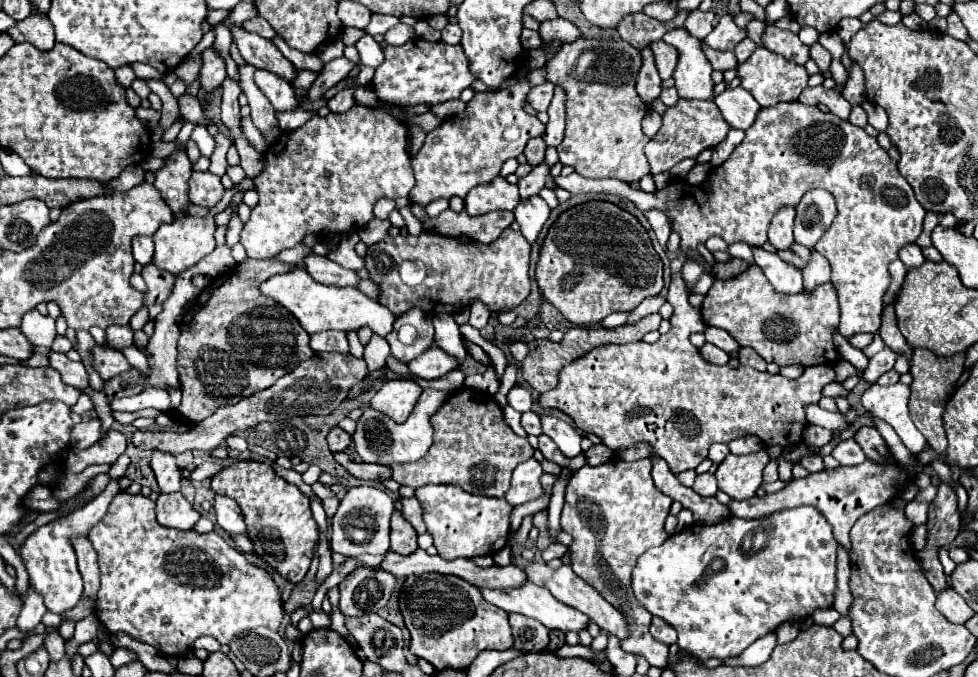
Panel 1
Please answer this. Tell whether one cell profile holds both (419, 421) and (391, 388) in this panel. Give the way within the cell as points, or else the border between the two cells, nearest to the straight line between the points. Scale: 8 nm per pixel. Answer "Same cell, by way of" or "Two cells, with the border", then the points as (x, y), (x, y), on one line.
Two cells, with the border (370, 403), (373, 408), (380, 410), (383, 414), (387, 414), (395, 422), (405, 422), (413, 411), (417, 400), (421, 397), (424, 388)

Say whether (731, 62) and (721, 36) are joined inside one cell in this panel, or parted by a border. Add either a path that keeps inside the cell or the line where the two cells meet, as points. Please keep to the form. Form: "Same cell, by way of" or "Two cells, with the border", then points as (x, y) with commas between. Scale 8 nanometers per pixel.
Two cells, with the border (702, 43), (705, 43), (707, 46), (710, 46), (715, 50), (734, 51)

